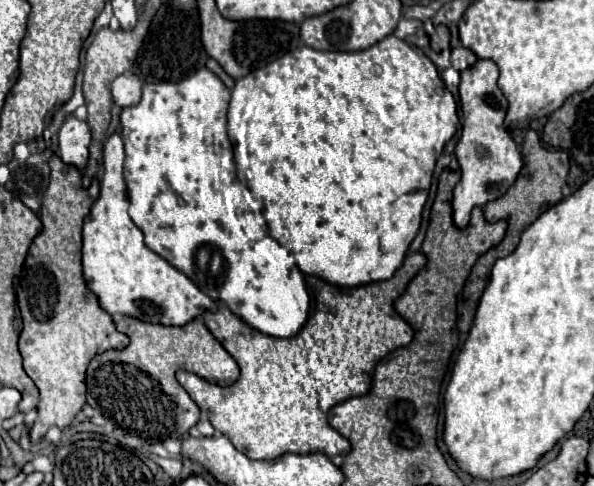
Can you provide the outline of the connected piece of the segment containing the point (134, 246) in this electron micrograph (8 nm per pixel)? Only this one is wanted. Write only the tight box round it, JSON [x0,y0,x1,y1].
[82,134,216,326]

